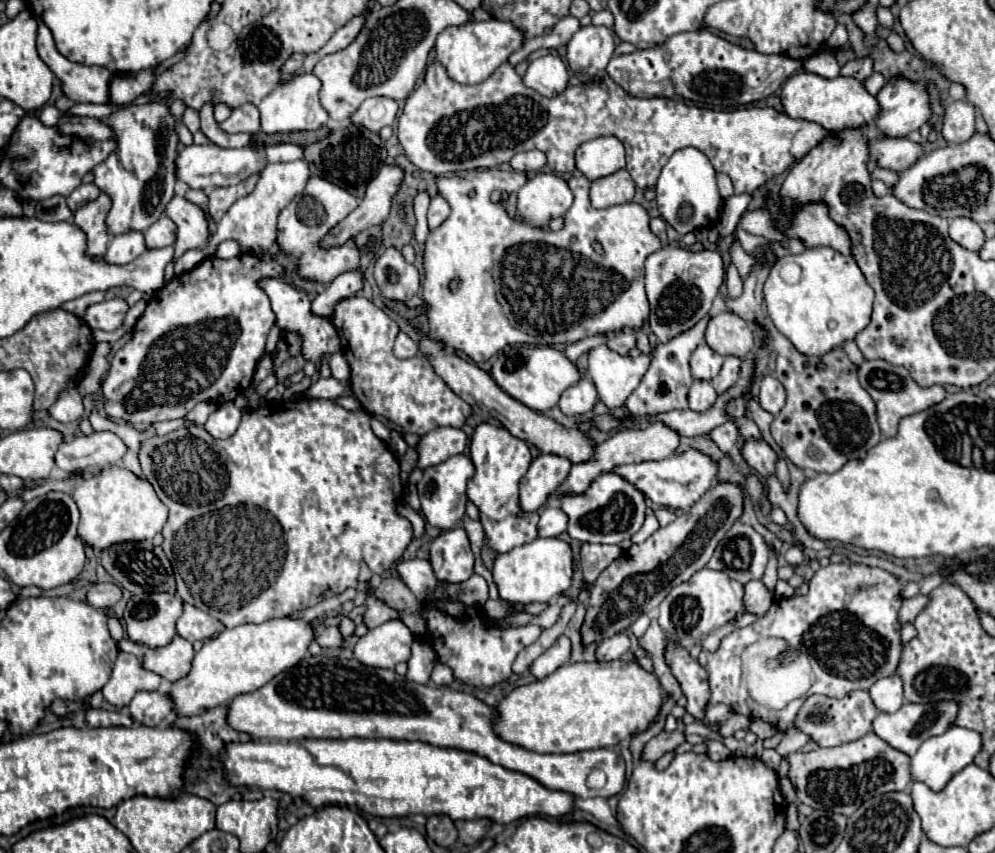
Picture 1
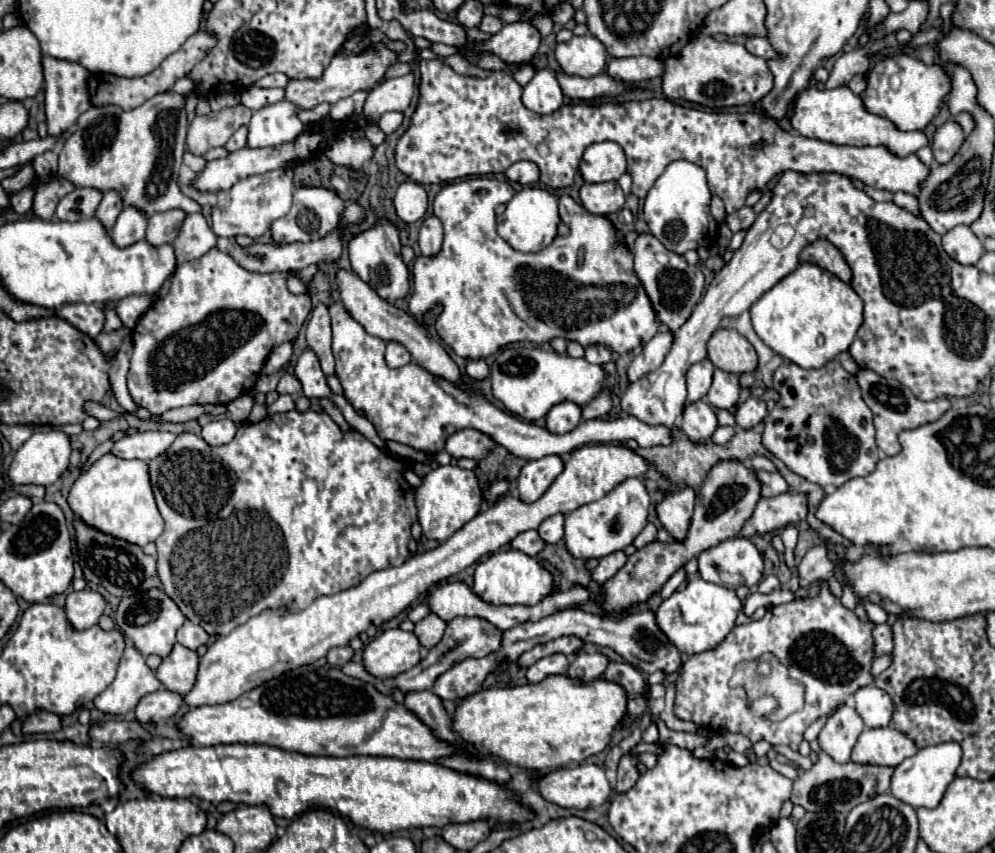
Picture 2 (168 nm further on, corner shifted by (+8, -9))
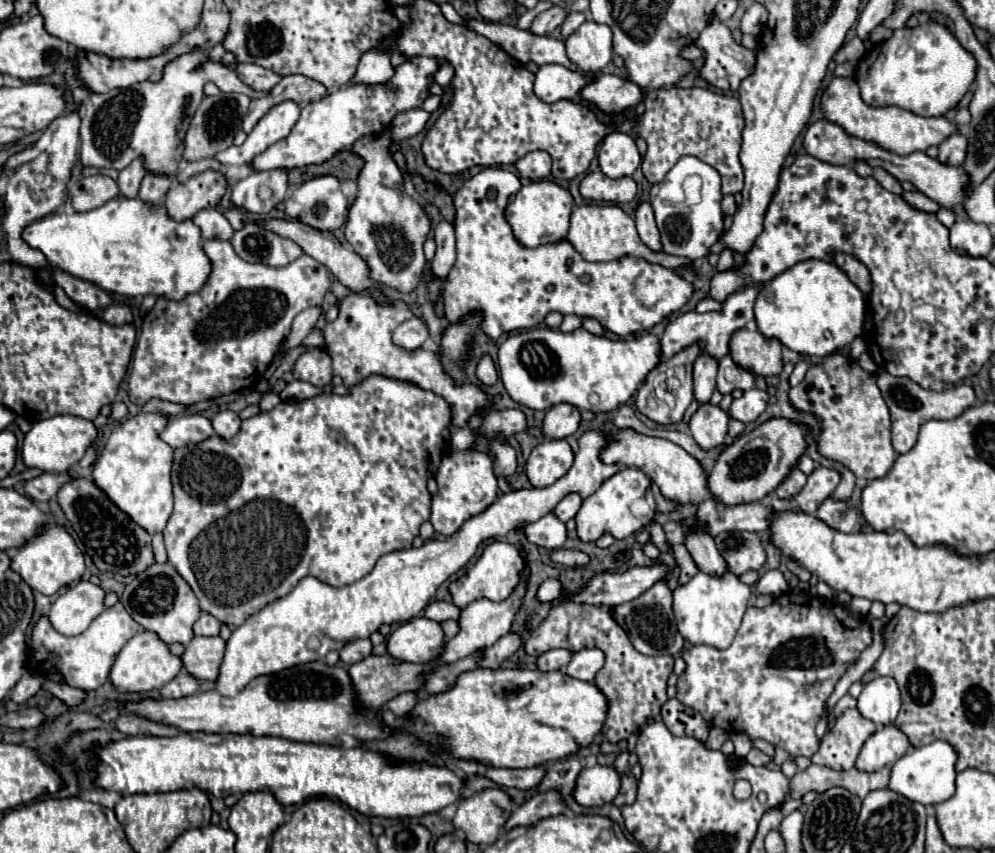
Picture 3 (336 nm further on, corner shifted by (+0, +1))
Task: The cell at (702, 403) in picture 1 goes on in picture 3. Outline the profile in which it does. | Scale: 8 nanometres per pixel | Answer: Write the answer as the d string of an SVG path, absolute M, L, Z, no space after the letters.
M702 404L690 420L690 432L700 448L720 446L726 438L730 416L716 404Z

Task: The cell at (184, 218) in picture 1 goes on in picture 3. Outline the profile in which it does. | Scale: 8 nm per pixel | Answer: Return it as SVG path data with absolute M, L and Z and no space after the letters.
M206 208L206 210L200 210L192 222L202 230L202 238L220 238L220 240L230 240L234 230L230 226L230 222L220 214L216 212L214 208Z

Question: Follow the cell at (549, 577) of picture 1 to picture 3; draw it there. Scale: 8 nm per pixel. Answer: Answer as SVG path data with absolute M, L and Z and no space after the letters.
M500 540L488 544L484 548L482 556L476 560L476 564L466 572L466 576L462 576L460 580L450 584L454 604L458 608L464 608L464 604L470 604L472 600L478 600L478 598L488 598L494 602L506 600L520 584L520 576L524 572L524 566L526 566L526 562L516 546L512 546L508 542L500 542Z

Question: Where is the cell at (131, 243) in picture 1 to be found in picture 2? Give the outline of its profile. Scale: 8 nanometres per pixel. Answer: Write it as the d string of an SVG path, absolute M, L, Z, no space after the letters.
M126 206L112 228L112 238L122 248L130 246L144 238L146 224L148 224L148 216L142 210L136 210L134 206Z

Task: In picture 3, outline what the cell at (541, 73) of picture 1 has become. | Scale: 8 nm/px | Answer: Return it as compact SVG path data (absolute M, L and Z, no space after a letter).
M546 64L536 72L534 94L548 104L558 100L572 100L580 88L586 84L586 76L572 72L558 64Z

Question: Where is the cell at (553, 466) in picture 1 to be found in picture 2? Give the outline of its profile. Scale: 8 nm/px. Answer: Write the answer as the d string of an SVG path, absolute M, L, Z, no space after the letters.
M544 456L540 460L526 462L518 476L520 500L526 504L536 502L562 470L564 470L564 464L560 456Z

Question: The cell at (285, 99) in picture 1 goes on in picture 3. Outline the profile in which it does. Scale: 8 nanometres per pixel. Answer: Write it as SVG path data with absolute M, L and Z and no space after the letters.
M292 100L280 102L270 108L270 112L254 126L254 130L248 134L246 142L242 146L230 146L222 152L218 152L214 158L220 164L250 164L250 160L264 152L274 142L286 138L294 124L300 118L300 106Z

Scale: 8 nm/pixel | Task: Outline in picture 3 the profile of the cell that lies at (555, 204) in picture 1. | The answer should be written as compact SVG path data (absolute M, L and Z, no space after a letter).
M538 180L530 182L520 188L516 196L506 206L506 220L516 236L516 240L526 246L526 248L536 248L542 244L550 242L560 242L568 234L568 220L570 220L570 210L572 210L572 196L568 190L562 186L548 182L548 180Z

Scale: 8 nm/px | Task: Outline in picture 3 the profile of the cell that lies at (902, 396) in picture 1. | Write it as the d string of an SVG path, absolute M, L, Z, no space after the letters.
M878 368L876 370L876 382L878 388L882 392L884 402L888 404L890 410L890 420L892 420L892 446L898 454L908 452L918 438L918 428L928 422L928 420L948 420L948 418L956 418L960 416L960 412L964 412L968 406L972 406L974 402L974 390L966 384L958 384L952 388L946 388L944 392L934 392L934 390L924 390L920 388L920 384L908 380L908 378L900 378L900 376L892 376L888 370Z

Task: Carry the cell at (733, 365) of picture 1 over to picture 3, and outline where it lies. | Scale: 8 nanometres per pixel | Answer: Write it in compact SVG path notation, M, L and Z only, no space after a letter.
M730 356L720 358L720 370L718 370L718 392L730 394L734 390L750 390L754 386L754 374L736 366Z

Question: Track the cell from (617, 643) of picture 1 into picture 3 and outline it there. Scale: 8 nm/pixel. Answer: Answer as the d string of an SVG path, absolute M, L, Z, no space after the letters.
M584 648L572 654L570 664L566 666L566 674L578 680L594 680L600 668L604 666L606 656L600 648Z

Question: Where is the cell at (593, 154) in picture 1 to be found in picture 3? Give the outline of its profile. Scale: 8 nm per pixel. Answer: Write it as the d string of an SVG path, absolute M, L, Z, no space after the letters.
M624 132L608 134L598 150L598 162L600 170L608 178L632 176L634 170L640 166L640 152L634 138Z

